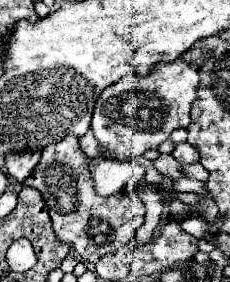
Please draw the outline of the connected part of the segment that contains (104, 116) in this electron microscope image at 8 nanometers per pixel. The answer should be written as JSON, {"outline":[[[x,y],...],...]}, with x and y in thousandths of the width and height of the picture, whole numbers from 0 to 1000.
{"outline":[[[796,213],[683,227],[683,241],[665,241],[639,270],[561,262],[509,298],[457,312],[413,369],[396,426],[396,461],[448,532],[448,553],[491,567],[587,567],[639,532],[683,525],[761,454],[804,454],[822,440],[822,383],[857,348],[857,319],[857,234],[804,227]]]}

